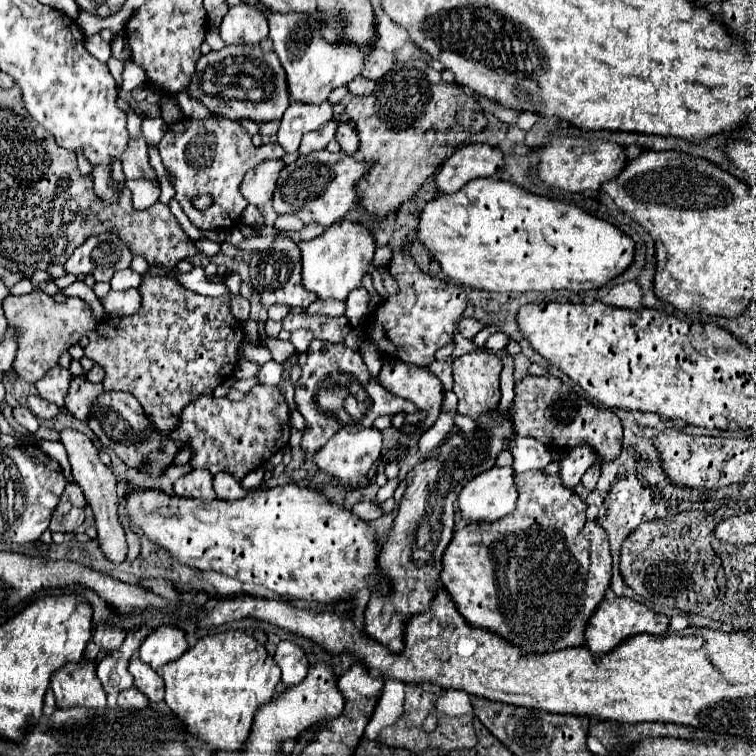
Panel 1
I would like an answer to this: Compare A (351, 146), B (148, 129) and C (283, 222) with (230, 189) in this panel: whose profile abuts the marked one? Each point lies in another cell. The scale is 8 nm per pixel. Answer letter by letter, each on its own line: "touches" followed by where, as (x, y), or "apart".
A: apart
B: touches (162, 136)
C: apart

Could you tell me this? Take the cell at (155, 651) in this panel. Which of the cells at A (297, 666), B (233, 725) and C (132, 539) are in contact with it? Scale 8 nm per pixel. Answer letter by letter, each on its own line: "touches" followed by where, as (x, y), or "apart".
A: apart
B: touches (171, 660)
C: apart

